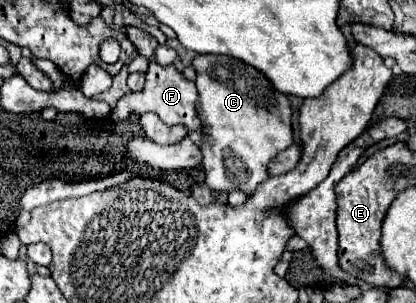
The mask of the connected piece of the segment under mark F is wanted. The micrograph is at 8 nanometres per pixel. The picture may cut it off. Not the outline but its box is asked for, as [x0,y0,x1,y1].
[109,28,201,132]

